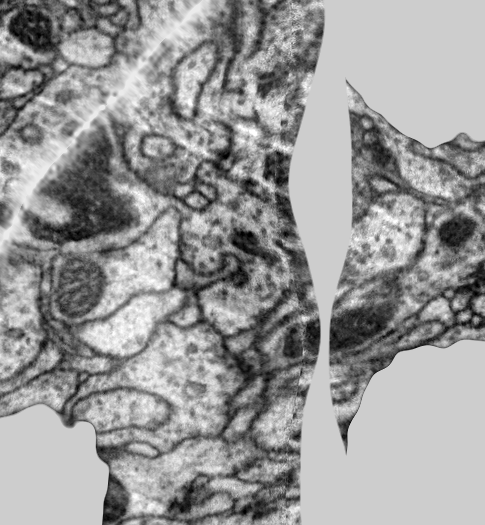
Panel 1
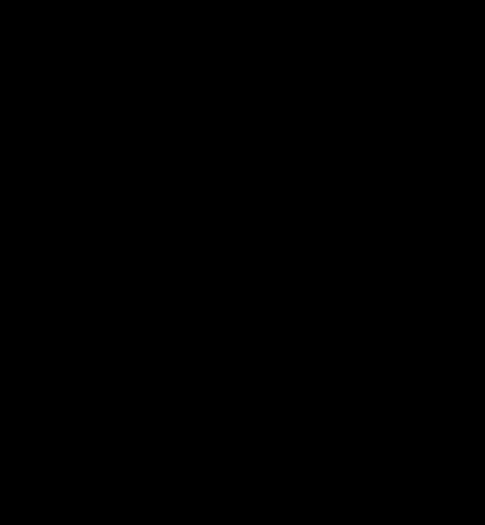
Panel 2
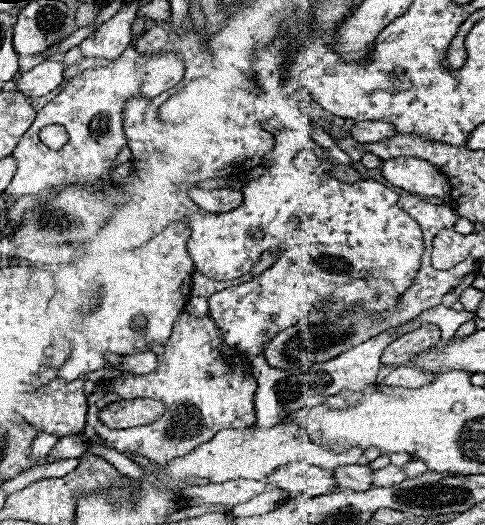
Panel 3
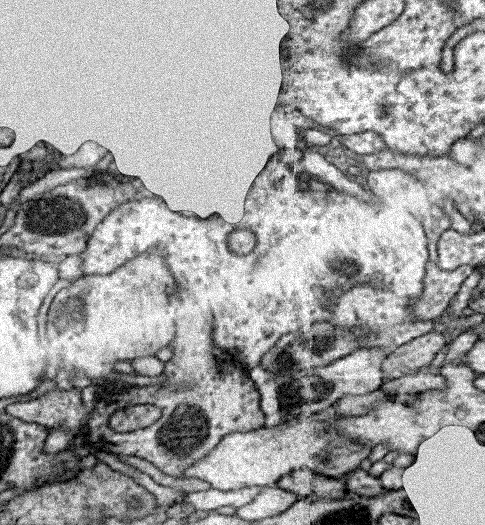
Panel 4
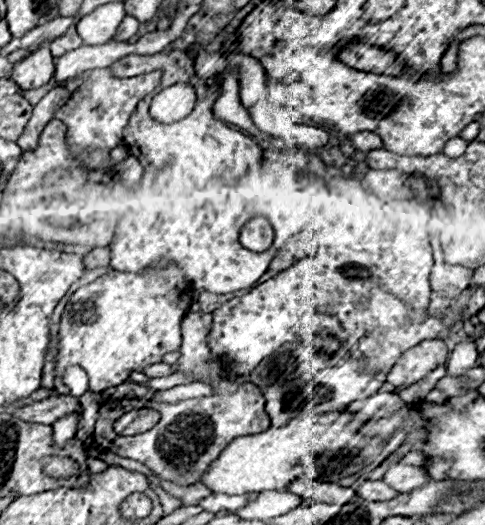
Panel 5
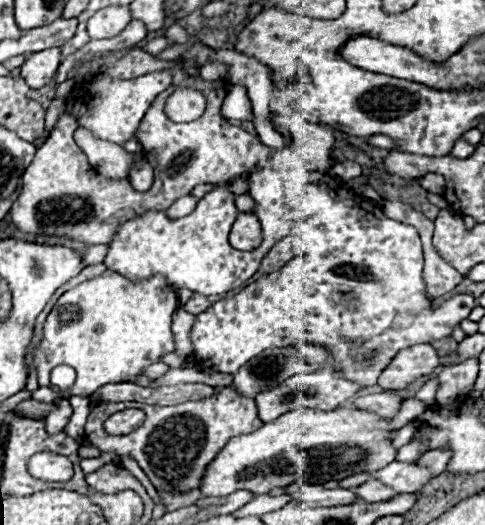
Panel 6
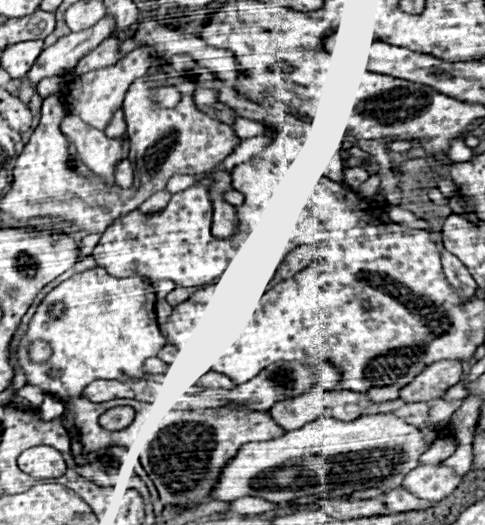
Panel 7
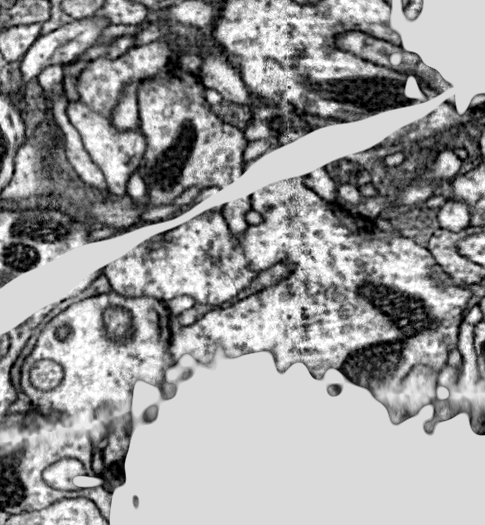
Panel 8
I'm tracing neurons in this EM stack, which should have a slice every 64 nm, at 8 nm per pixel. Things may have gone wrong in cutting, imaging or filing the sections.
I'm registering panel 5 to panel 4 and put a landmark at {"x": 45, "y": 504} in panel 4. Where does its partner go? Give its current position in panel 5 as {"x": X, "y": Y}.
{"x": 47, "y": 507}

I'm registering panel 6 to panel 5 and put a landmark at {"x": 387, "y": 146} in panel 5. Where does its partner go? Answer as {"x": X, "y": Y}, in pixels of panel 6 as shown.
{"x": 397, "y": 146}

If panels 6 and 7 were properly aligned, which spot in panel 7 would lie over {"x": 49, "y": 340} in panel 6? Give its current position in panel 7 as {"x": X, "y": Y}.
{"x": 40, "y": 336}

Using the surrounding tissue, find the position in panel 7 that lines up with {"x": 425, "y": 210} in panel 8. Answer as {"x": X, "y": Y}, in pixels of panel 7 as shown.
{"x": 433, "y": 196}

